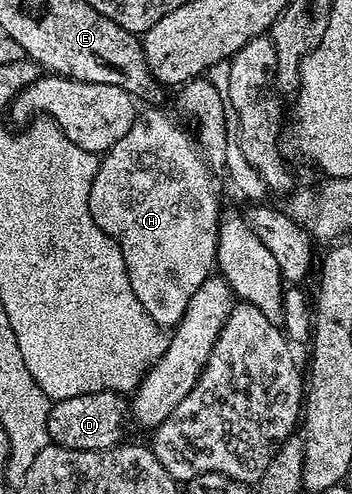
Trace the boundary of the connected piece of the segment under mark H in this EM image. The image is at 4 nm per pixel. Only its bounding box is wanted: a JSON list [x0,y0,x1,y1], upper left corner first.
[89,108,223,328]

